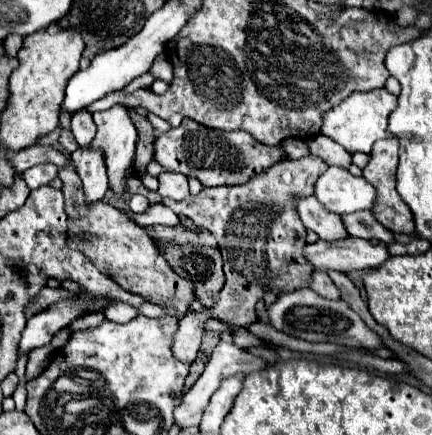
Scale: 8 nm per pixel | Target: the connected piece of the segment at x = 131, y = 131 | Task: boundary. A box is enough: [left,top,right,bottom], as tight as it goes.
[88,106,136,198]

